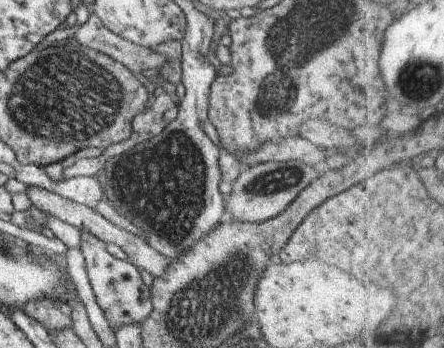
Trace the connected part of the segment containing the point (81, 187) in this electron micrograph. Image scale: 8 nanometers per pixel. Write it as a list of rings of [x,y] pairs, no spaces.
[[[75,176],[64,181],[54,180],[52,192],[73,202],[95,208],[104,193],[96,176]]]

